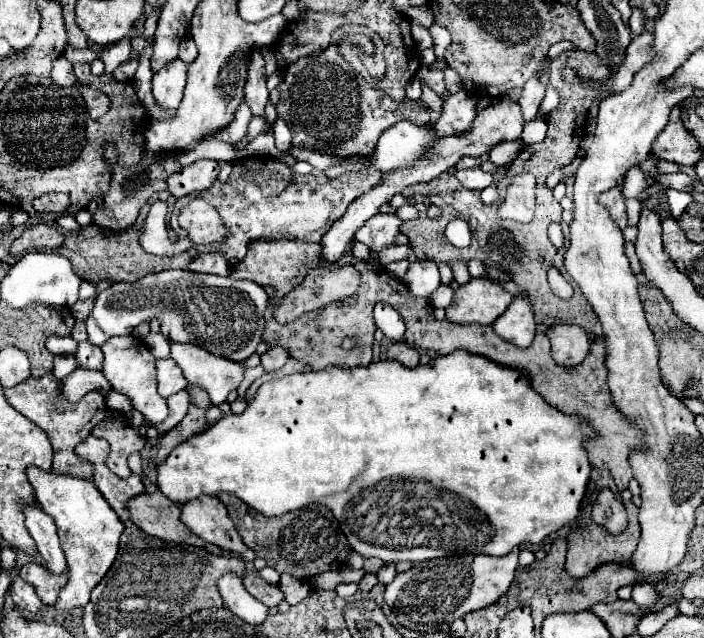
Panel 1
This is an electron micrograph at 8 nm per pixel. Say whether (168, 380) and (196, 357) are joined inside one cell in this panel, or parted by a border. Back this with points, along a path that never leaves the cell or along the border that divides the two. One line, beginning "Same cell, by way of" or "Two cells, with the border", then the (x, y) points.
Two cells, with the border (170, 356), (182, 369), (183, 375), (190, 385)

